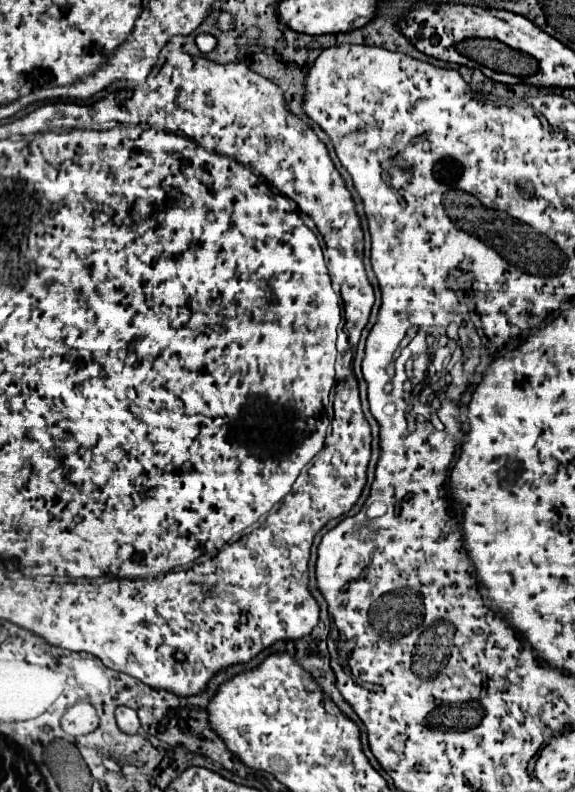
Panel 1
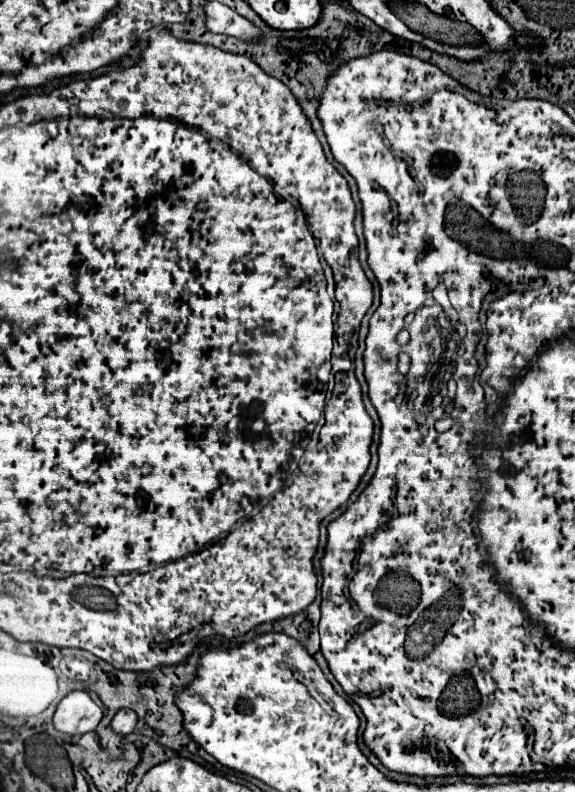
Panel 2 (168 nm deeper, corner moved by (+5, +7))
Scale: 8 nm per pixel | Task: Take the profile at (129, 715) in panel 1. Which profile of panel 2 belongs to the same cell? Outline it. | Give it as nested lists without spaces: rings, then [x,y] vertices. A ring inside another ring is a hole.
[[[131,709],[117,711],[113,721],[111,721],[111,727],[113,727],[113,731],[117,735],[129,735],[129,733],[133,733],[135,725],[137,725],[137,715]]]

